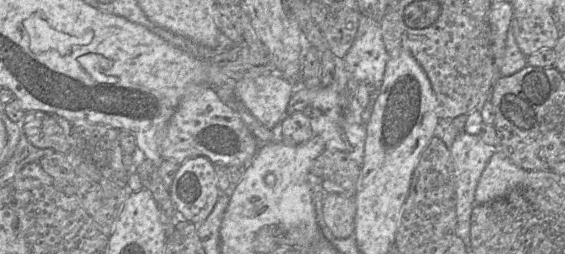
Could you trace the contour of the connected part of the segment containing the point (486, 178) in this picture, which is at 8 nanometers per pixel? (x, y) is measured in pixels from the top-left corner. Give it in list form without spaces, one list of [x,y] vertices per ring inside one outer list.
[[[500,152],[489,159],[476,187],[476,205],[506,196],[526,178],[528,171],[513,164]]]

